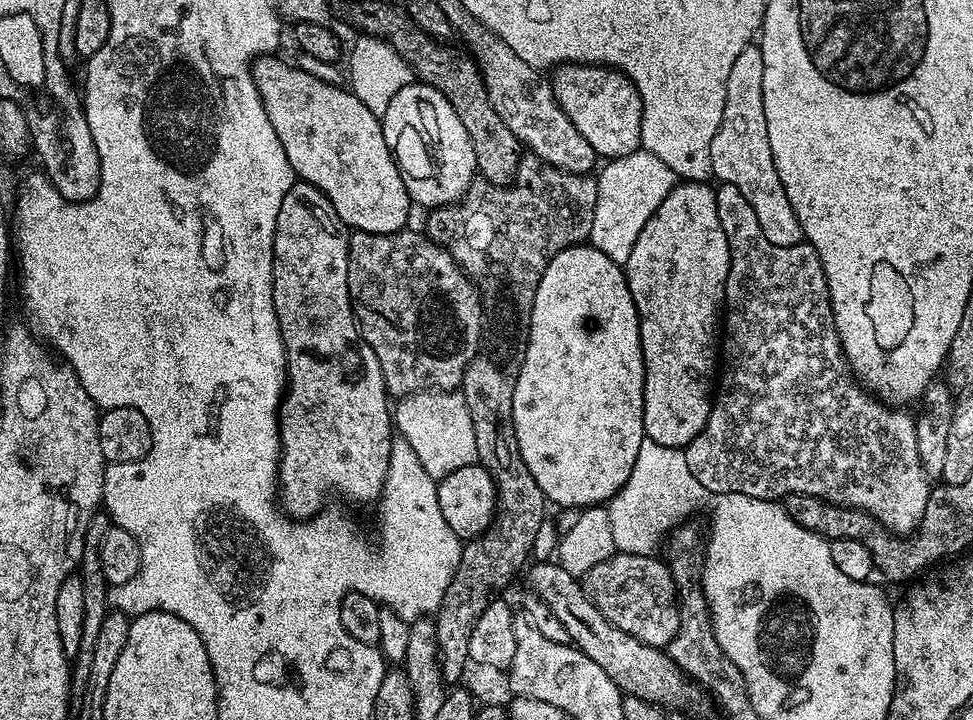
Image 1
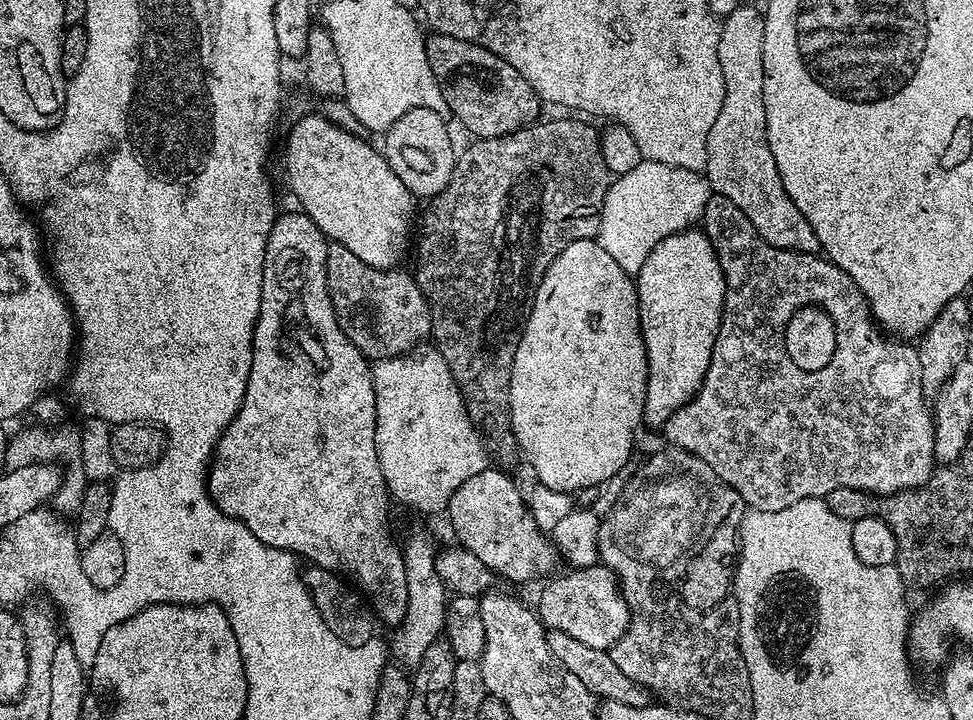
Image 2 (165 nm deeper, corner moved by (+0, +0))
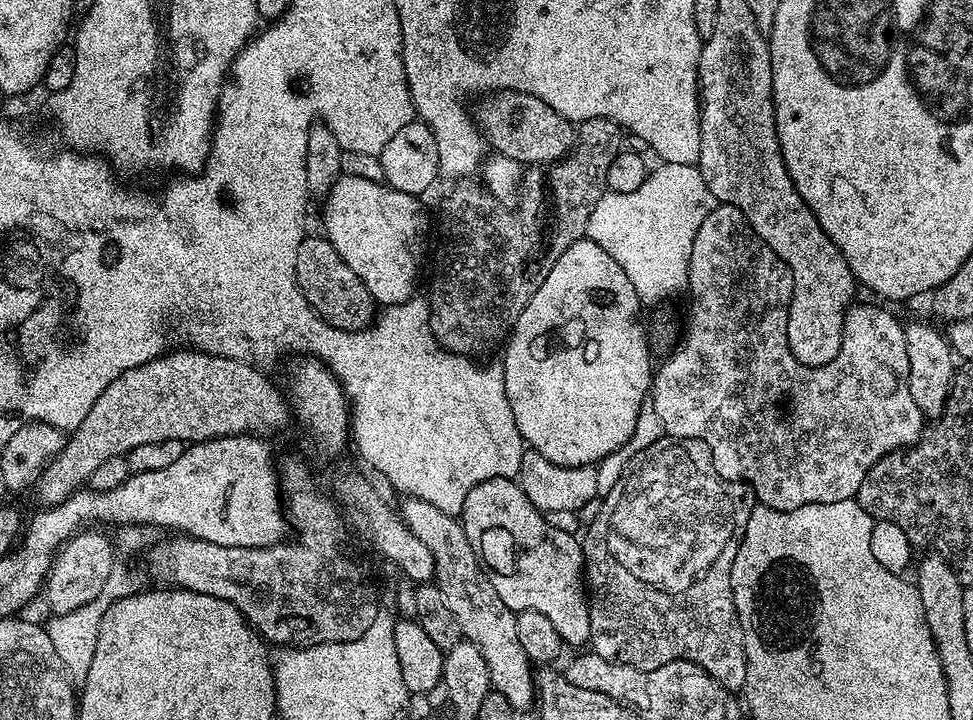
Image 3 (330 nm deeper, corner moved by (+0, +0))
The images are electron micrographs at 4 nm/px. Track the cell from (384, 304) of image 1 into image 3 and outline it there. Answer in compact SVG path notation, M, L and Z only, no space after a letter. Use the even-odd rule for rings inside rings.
M317 234L313 238L305 238L298 246L296 259L296 285L302 294L312 304L312 308L328 324L335 328L357 332L369 327L378 312L376 300L366 290L362 278L342 262L338 250L323 235Z

